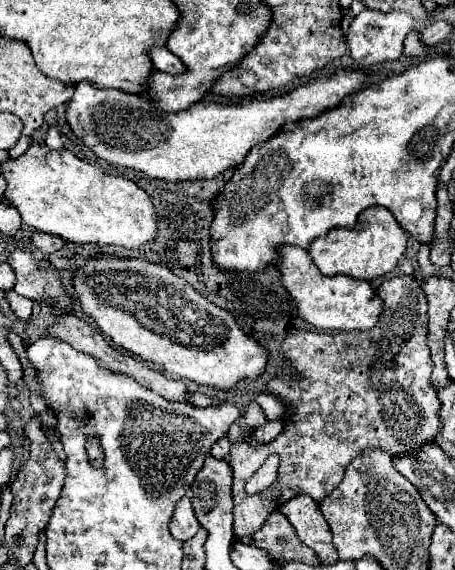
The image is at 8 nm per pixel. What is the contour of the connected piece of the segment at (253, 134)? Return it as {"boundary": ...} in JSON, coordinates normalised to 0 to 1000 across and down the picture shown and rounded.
{"boundary":[[[743,123],[734,133],[695,137],[611,172],[505,186],[431,179],[418,193],[387,200],[343,193],[316,168],[273,165],[268,158],[220,158],[193,144],[176,144],[149,182],[145,207],[167,239],[237,288],[295,295],[330,312],[356,312],[369,319],[431,312],[462,316],[501,295],[527,291],[554,256],[593,246],[629,214],[686,207],[743,186],[756,168],[791,158],[800,144],[804,133],[791,126]]]}

